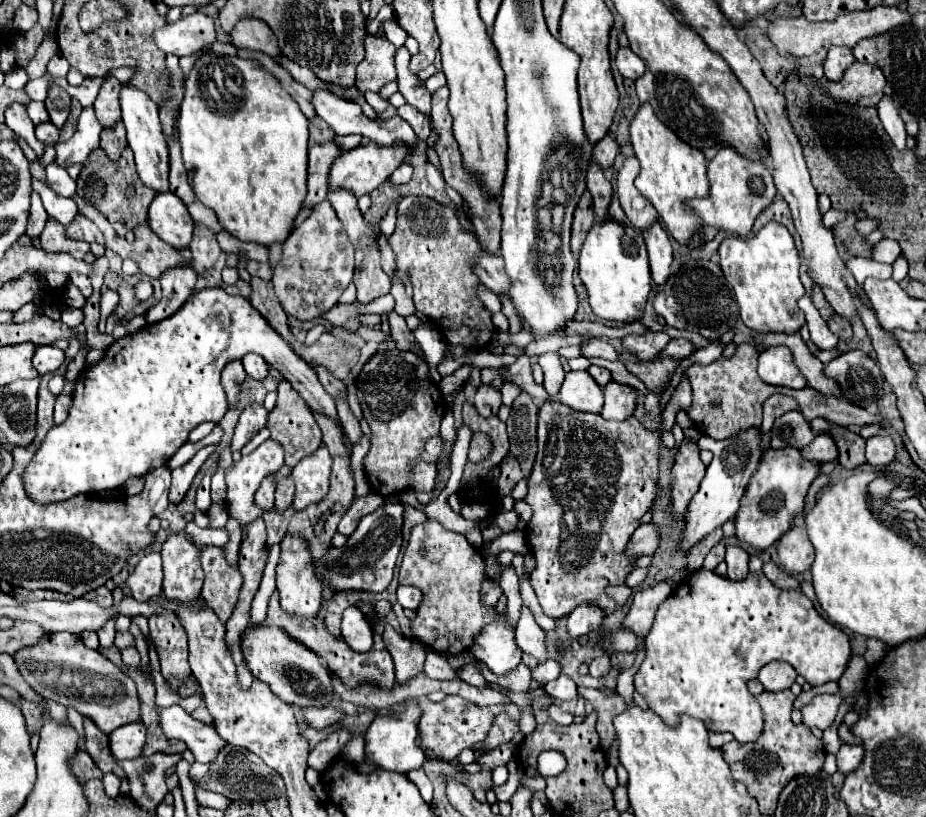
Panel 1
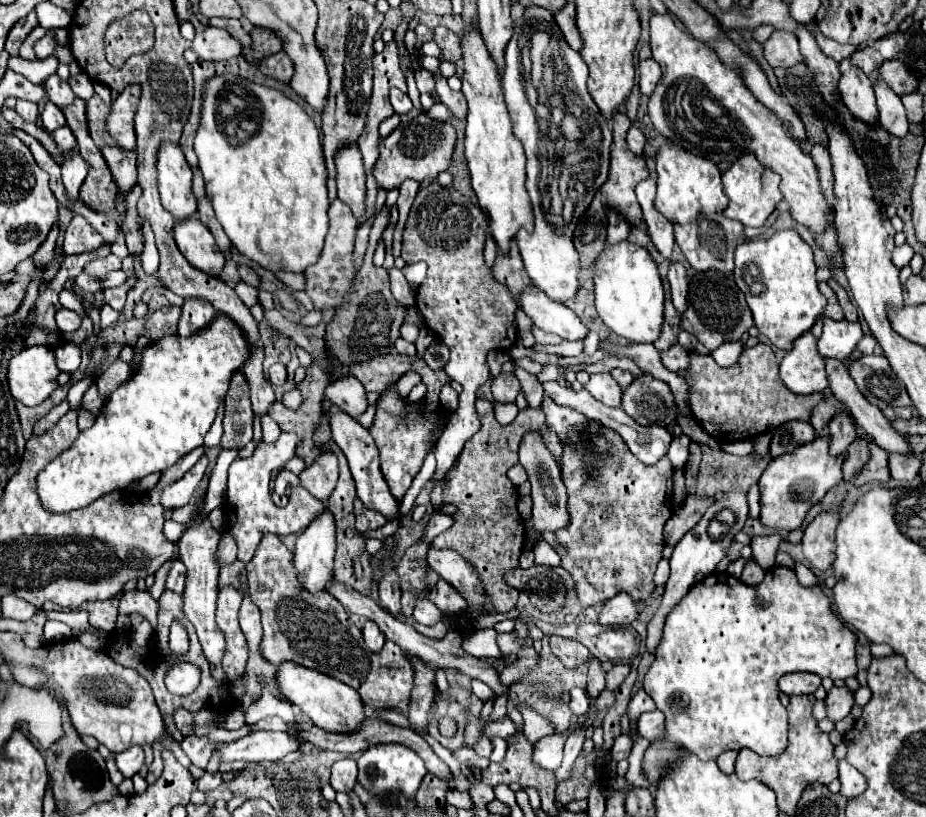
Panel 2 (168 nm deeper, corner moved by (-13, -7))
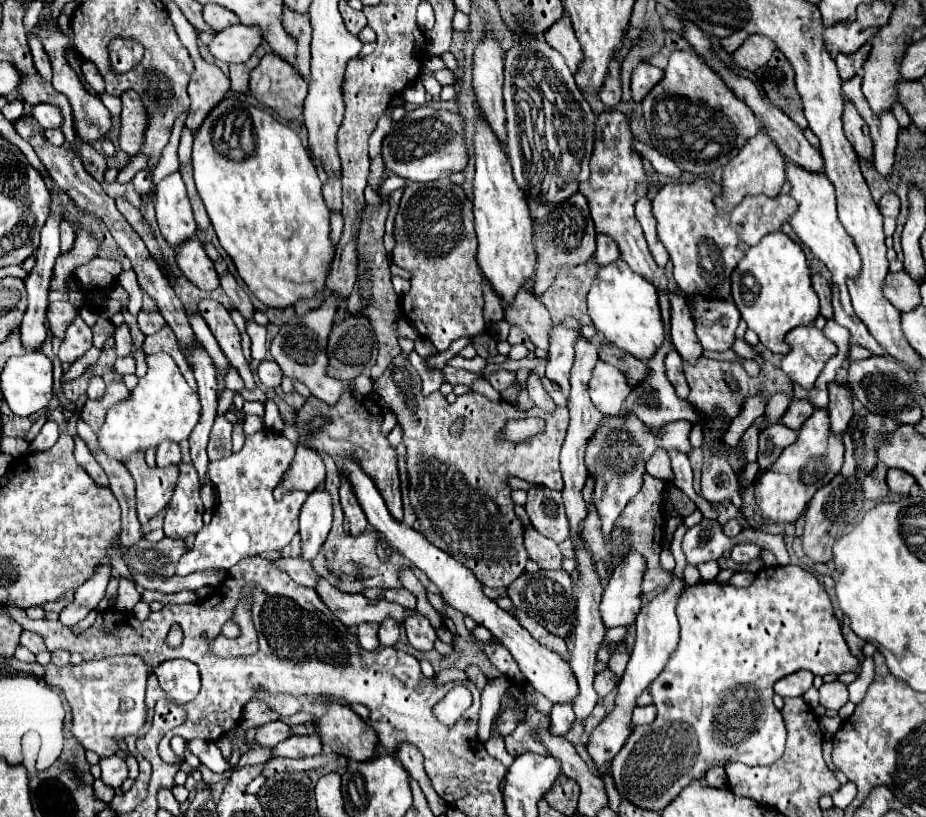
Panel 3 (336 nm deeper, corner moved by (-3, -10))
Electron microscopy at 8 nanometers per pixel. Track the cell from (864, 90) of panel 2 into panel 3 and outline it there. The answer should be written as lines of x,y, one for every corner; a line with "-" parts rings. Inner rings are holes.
845,99
845,111
843,111
843,129
847,139
851,141
855,153
863,159
873,161
873,147
869,137
869,127
863,121
863,117
857,113
857,109
851,105
849,99

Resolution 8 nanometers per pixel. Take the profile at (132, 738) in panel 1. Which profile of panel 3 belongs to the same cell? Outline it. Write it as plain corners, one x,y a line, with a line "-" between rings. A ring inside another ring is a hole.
111,755
111,757
103,757
99,761
101,765
101,779
105,785
111,785
113,789
121,787
121,783
127,779
127,763
125,759

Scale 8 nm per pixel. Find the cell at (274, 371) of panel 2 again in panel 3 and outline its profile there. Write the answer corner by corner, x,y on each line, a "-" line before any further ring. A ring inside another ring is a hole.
271,359
261,361
261,365
257,369
257,375
259,375
259,379
261,379
261,383
265,387
273,387
273,389
277,389
281,385
281,377
283,377
279,365
275,361
271,361

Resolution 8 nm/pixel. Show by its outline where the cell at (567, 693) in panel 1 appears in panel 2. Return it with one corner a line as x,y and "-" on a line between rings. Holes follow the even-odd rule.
573,688
569,694
571,694
571,702
569,702
571,714
583,716
587,712
587,708
589,708
589,698
587,698
585,690
583,688

